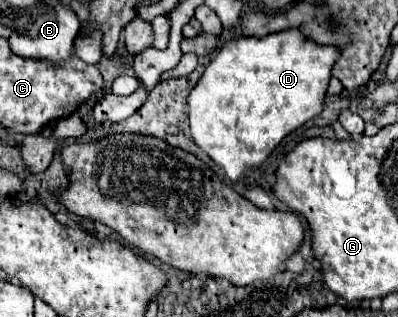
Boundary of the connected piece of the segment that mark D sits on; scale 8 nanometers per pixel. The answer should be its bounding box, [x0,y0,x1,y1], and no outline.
[188,28,340,180]

